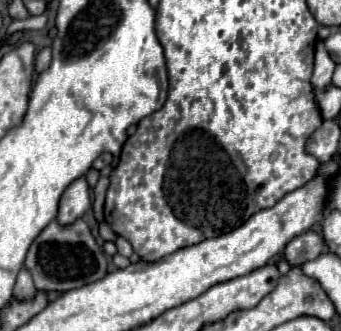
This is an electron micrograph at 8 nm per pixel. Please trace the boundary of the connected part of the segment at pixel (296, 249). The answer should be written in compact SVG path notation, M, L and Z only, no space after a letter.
M308 230L290 240L284 254L292 266L298 266L306 260L316 260L322 254L322 248L324 248L324 238L318 232Z

